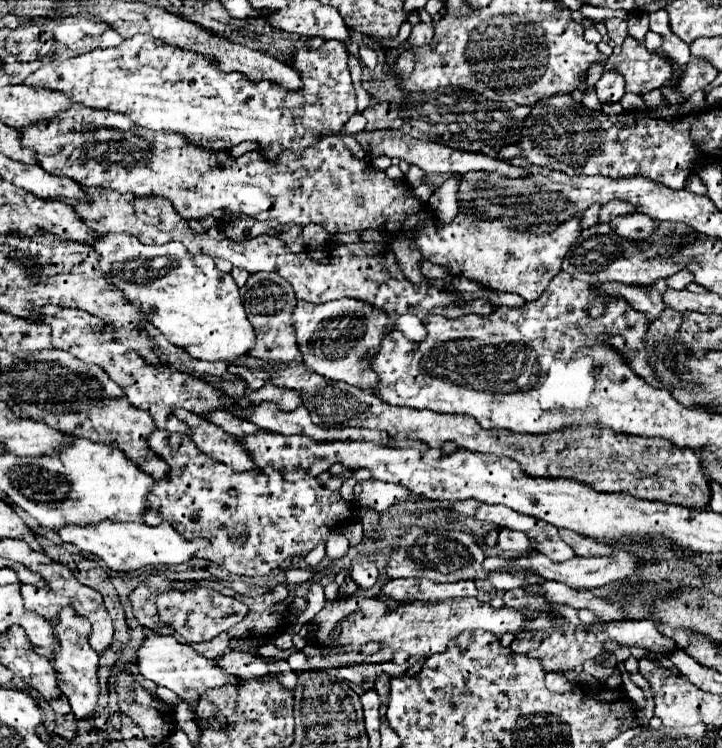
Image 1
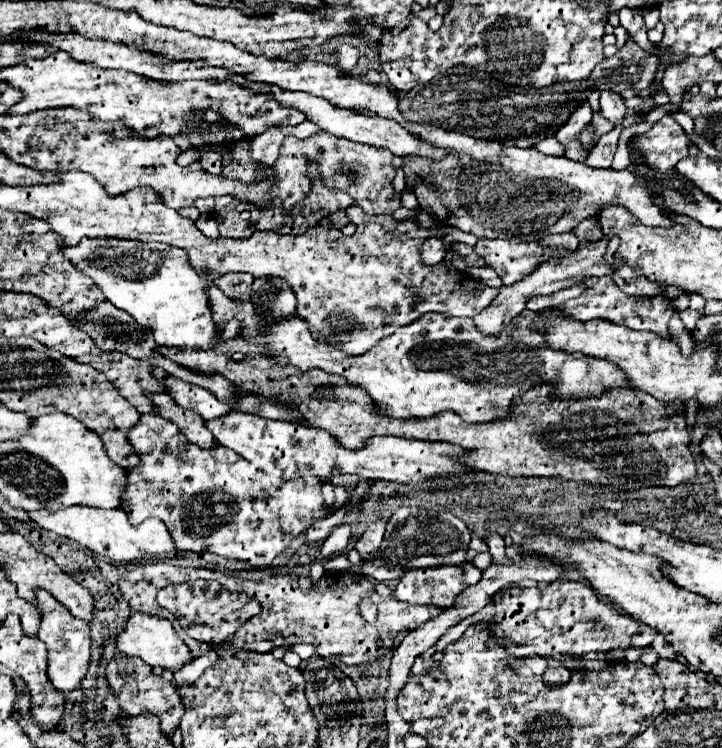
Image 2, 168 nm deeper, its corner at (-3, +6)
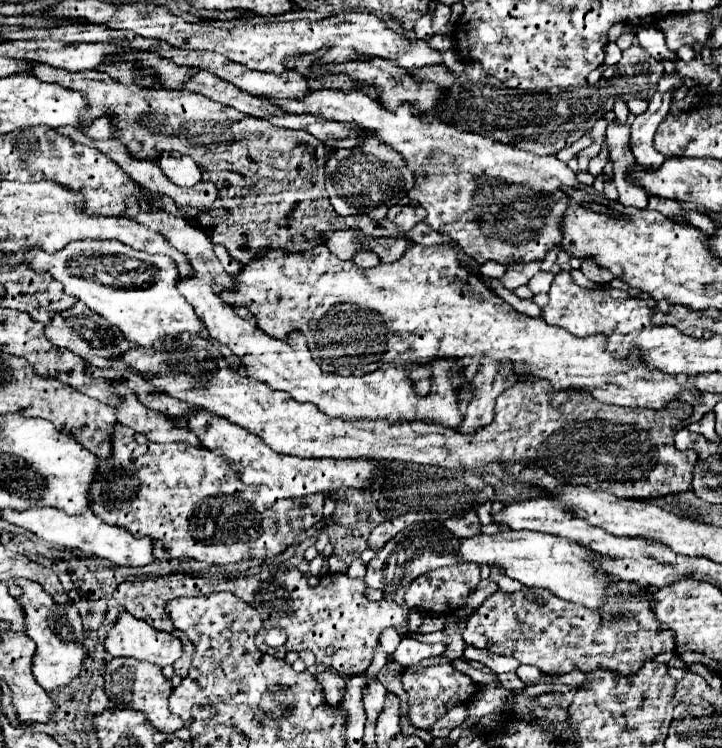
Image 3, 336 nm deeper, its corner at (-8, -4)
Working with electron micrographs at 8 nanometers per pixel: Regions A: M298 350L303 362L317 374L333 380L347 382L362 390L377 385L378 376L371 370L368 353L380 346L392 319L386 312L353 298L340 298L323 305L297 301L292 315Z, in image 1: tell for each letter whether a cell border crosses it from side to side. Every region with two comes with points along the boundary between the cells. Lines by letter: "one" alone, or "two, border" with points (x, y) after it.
A: one

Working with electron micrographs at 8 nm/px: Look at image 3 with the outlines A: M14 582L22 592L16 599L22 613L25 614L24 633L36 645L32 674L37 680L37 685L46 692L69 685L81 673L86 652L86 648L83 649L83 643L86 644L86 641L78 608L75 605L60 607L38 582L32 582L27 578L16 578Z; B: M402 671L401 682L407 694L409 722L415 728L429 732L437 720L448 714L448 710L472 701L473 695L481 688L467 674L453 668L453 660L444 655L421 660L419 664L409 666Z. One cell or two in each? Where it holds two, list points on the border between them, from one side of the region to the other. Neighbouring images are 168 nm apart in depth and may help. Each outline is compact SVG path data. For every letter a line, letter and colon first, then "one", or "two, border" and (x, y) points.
A: one
B: one

